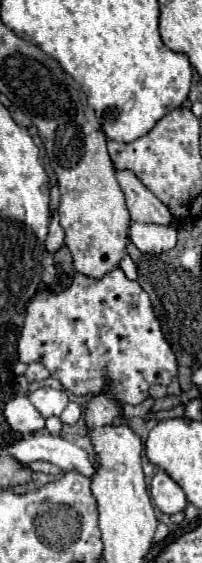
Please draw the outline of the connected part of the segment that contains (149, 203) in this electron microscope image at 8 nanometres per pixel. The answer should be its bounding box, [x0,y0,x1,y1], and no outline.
[116,170,176,226]

